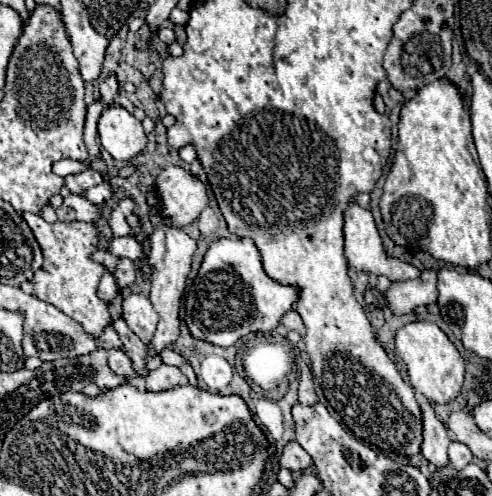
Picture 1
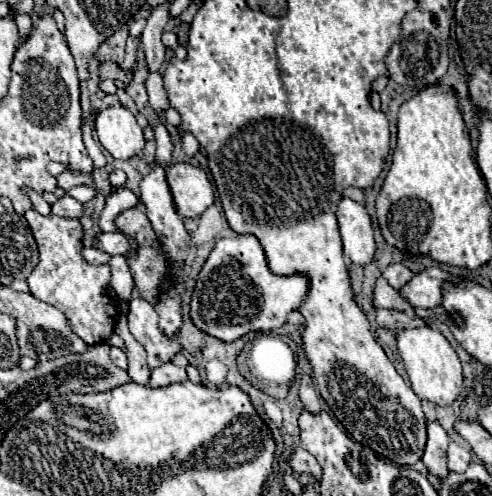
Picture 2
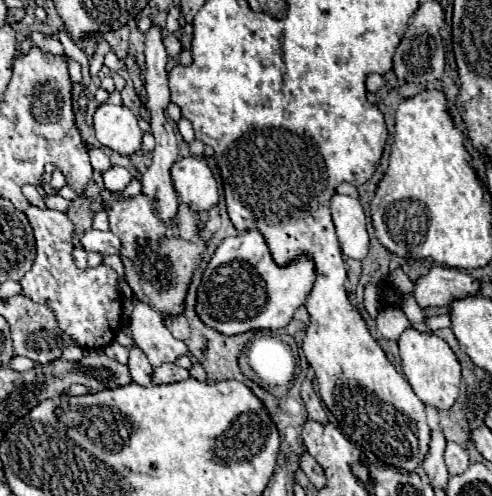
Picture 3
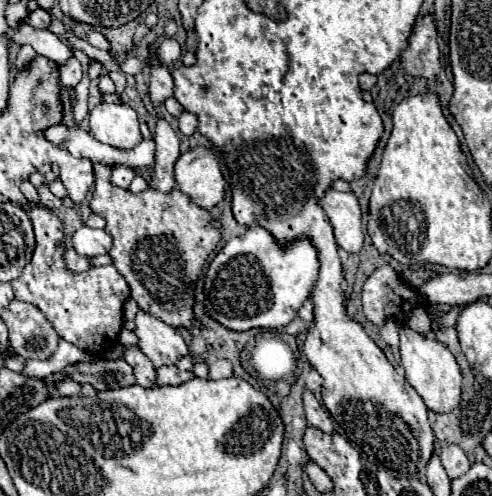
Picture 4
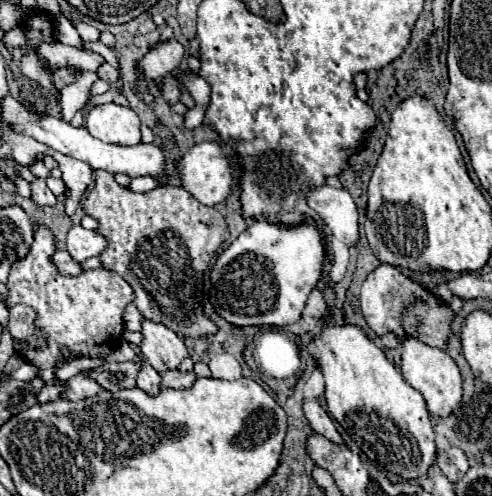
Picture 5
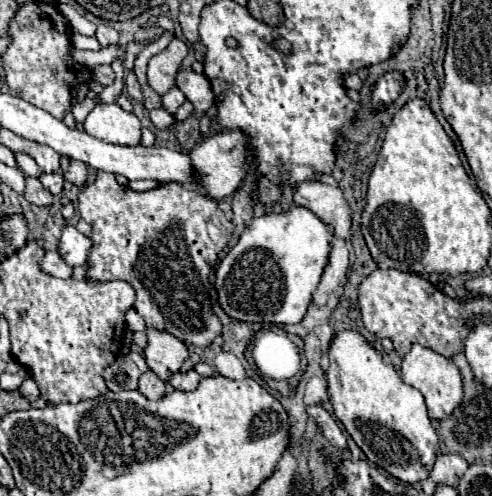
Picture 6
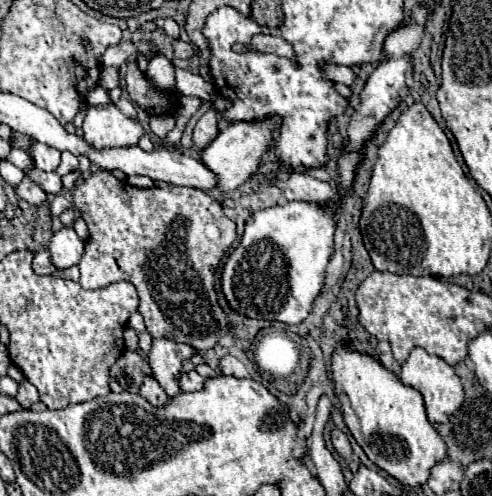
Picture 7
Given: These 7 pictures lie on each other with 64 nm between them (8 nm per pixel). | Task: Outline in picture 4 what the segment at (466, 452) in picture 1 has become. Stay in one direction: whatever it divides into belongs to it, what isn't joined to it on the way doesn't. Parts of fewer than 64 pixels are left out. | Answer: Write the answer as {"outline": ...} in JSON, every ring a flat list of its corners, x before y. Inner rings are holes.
{"outline":[[456,444,444,446,440,452,440,458,442,458,442,464,444,464,450,478,458,478,470,468,470,460,468,460,466,452]]}

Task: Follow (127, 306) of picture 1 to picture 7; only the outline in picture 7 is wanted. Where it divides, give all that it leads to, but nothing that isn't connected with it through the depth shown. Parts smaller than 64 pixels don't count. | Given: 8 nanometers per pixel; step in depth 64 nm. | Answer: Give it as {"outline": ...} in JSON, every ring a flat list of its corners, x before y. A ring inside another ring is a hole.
{"outline":[[152,338,152,348,148,352,148,364,152,368,152,376,166,390,168,398,180,392,176,380,182,372,182,362,194,354,194,348,188,344,180,344,172,338]]}

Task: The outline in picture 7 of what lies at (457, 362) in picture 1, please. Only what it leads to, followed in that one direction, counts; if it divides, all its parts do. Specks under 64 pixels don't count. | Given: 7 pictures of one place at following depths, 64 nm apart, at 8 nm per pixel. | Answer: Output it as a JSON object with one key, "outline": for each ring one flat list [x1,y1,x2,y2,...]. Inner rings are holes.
{"outline":[[414,348,408,356,408,360,402,364,402,372,400,372,400,380,406,386,416,388,422,396,424,396,424,404,426,404,426,414,428,420,432,424,440,424,440,422,448,422,448,418,456,412,456,408,460,408,462,400,464,400,464,390,462,390,462,382,458,378,458,374,454,372,454,368,450,364,446,364,440,356,428,354,424,348]]}

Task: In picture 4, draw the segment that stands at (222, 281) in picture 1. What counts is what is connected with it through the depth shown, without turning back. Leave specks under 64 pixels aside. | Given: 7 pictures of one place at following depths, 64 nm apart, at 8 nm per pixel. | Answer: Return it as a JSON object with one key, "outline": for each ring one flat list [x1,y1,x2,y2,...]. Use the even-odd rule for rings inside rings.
{"outline":[[250,226,242,236,228,240,210,262,204,278,204,312,232,332,284,328,310,296,318,268,318,254,310,240,296,240,296,244,280,248,264,228]]}

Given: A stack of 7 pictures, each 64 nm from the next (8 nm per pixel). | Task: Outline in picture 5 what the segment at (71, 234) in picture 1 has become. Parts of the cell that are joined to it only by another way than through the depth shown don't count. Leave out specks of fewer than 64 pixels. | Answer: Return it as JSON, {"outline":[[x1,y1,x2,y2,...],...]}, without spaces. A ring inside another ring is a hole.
{"outline":[[36,224,34,232,34,244,24,260,20,264,12,264,12,276,8,278,8,306,12,304,28,304,36,310,36,326,40,328,40,334,46,336,48,346,46,350,28,350,24,344,16,344,14,348,28,360,40,366,40,376,46,384,54,382,56,372,56,360,60,356,60,350,66,346,74,352,74,356,82,358,104,358,110,356,120,344,120,336,124,332,124,320,122,312,128,302,134,300,134,292,130,284,120,280,108,280,108,269,96,268,86,270,80,276,64,276,58,272,58,268,52,262,52,256,56,252,54,234,44,226]]}

